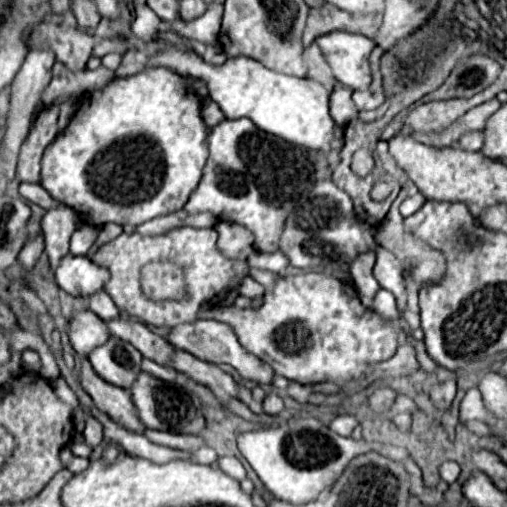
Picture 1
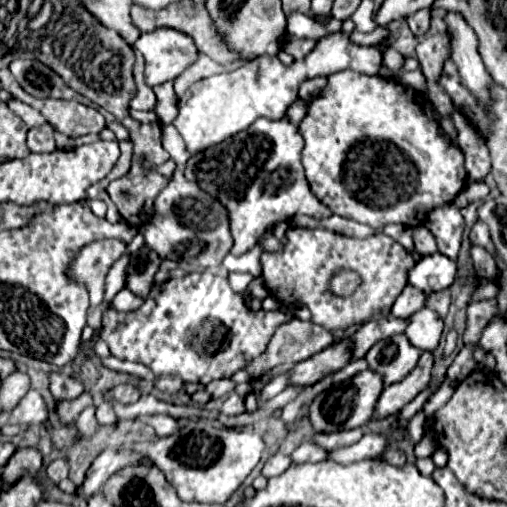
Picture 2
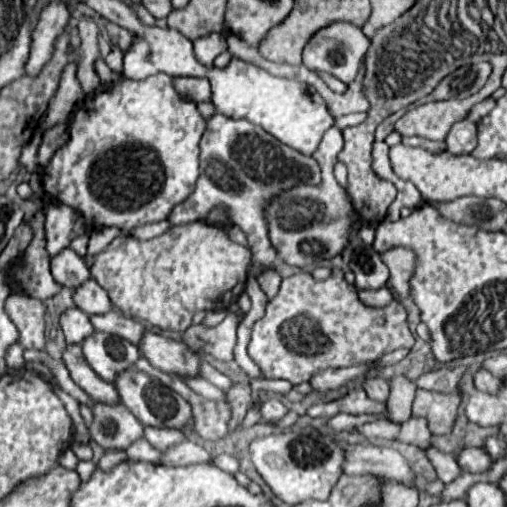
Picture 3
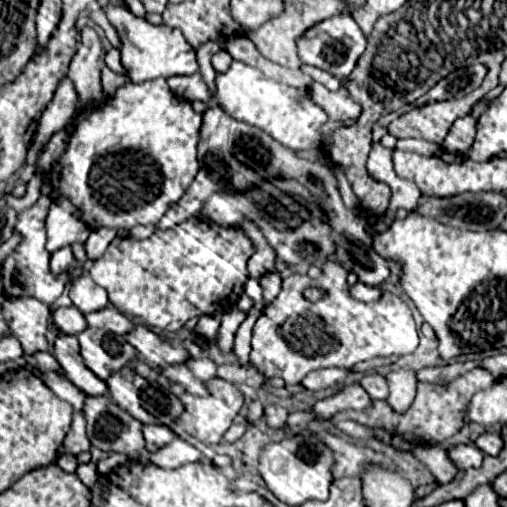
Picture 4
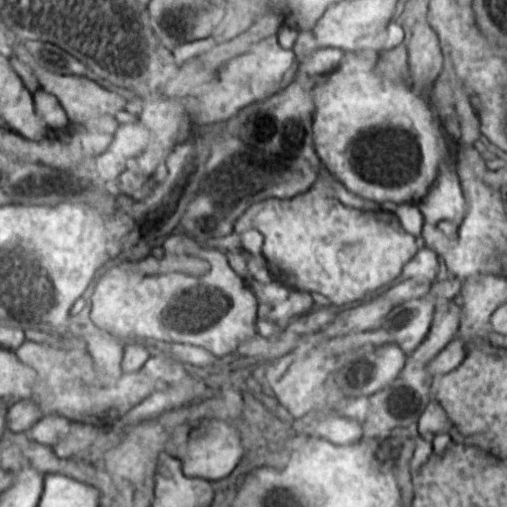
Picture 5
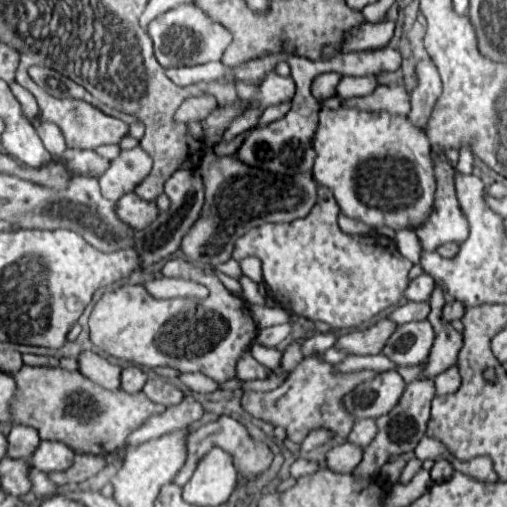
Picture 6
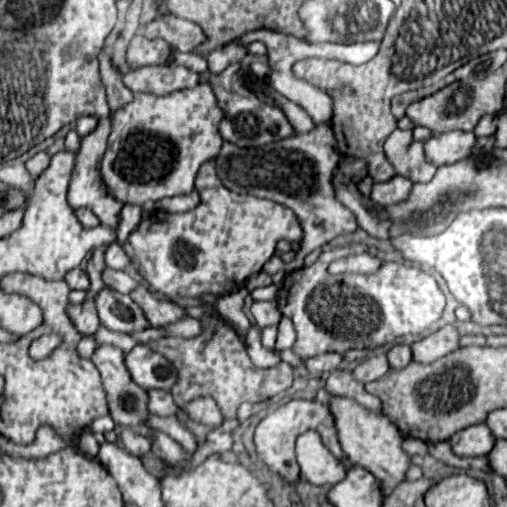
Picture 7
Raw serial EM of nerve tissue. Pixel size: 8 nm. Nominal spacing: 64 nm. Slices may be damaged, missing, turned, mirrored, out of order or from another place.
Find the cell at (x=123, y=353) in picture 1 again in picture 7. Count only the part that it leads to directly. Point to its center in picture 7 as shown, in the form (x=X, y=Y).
(x=117, y=312)

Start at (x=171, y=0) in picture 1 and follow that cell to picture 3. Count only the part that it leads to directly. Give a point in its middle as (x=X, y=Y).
(x=158, y=3)

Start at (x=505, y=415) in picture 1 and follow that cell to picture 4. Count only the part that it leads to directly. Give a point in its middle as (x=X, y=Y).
(x=437, y=412)

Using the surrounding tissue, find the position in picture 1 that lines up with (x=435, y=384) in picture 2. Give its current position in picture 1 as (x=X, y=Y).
(x=71, y=384)

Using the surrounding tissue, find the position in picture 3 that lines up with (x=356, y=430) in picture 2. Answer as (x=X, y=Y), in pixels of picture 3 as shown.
(x=150, y=430)

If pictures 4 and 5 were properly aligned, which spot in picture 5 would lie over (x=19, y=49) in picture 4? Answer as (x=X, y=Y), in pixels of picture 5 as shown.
(x=489, y=23)

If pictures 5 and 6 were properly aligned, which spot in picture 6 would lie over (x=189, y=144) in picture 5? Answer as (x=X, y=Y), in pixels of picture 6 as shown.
(x=187, y=170)

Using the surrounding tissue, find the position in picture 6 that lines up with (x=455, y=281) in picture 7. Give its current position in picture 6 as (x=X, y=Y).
(x=79, y=299)

